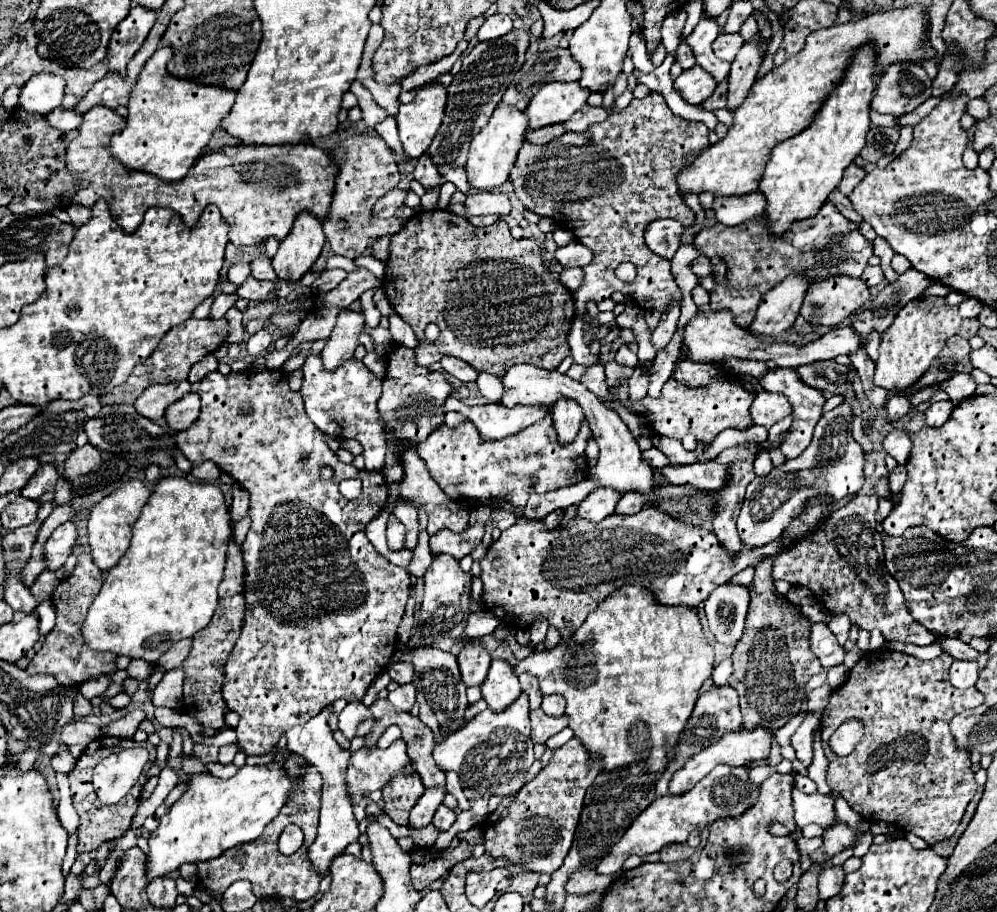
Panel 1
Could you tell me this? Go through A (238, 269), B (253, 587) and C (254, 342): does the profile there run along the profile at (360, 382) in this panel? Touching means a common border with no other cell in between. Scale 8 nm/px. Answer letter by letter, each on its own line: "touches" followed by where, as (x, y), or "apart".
A: apart
B: touches (308, 416)
C: apart

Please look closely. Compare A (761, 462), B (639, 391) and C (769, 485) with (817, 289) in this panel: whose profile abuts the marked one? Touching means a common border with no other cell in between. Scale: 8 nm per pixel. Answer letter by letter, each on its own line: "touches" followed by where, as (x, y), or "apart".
A: apart
B: apart
C: apart

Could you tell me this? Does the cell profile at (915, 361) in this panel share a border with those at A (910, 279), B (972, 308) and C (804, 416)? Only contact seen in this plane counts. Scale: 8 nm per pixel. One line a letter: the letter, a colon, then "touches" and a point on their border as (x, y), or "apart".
A: touches (899, 311)
B: touches (963, 316)
C: apart

